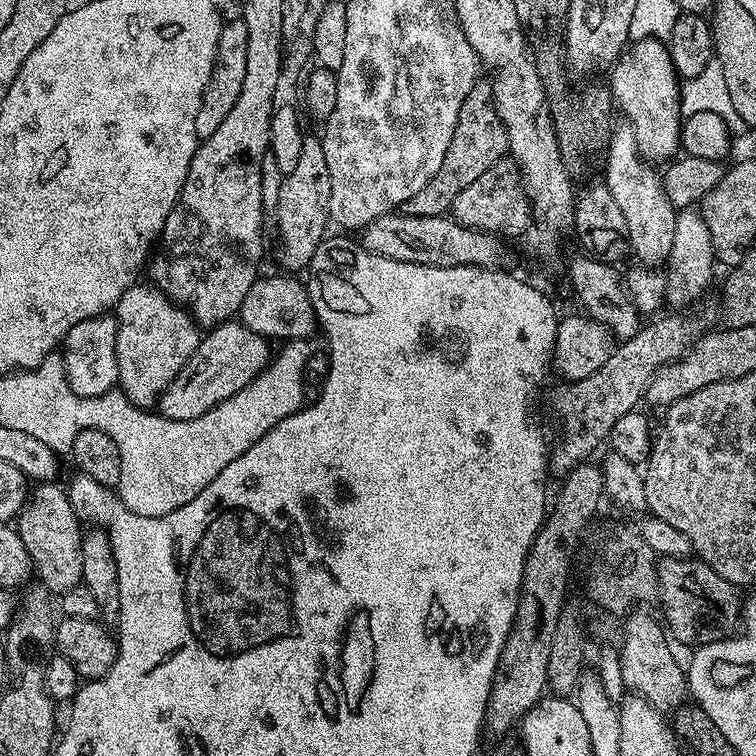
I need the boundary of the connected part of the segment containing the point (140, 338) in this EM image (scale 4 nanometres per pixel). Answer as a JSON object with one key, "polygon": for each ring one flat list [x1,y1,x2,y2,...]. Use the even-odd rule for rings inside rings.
{"polygon":[[148,282,131,284,116,304,114,316,118,321,116,353,119,391,136,407,151,409,200,345,201,329,192,319,189,309,175,304]]}

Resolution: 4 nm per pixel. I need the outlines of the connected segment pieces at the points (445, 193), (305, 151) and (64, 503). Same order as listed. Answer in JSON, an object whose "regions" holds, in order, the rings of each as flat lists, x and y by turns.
{"regions":[[[479,87,466,94,466,102,462,102,462,110,458,110,458,126,454,126,454,138,450,138,450,150,446,150,446,158,442,158,442,166,438,166,438,174,402,205,403,215,430,218,445,215,451,209,454,198,475,182,481,174,486,174,490,166,505,159,508,150,508,135,500,127,500,120,496,116,496,105,491,99,480,100]],[[305,135,298,163,294,170,285,172,282,190,278,190,278,206,274,213,276,232,280,235,280,249,276,256,285,273,300,274,314,258,314,250,326,239,330,228,330,166,326,166,326,154,319,135]],[[37,483,31,489,24,509,14,521,14,527,30,554,34,576,52,594,63,594,82,581,82,546,85,533,80,532,82,522,70,506,70,498,59,483]]]}

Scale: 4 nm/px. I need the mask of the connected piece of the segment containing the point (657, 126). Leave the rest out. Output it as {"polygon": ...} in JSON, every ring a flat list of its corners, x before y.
{"polygon":[[663,40,635,41,617,59,610,75,612,75,610,87,615,107,619,111,621,108,625,118,629,120,627,123,634,134,641,156,649,162,671,161,680,148,682,81,674,70,674,62,668,53,667,43]]}

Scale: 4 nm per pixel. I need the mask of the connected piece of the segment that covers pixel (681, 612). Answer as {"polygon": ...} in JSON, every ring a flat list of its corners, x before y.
{"polygon":[[666,556,656,562,656,587,658,605,664,611,663,623,666,632,676,644,699,646,726,640,737,631,742,620,742,592,729,577,715,572,709,564,699,558,687,556]]}

